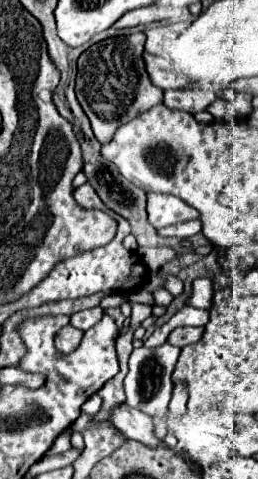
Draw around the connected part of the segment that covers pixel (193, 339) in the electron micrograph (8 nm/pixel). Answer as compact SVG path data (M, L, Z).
M179 327L179 329L173 329L171 335L169 335L169 343L183 349L185 345L191 345L191 343L197 343L203 335L203 327Z

